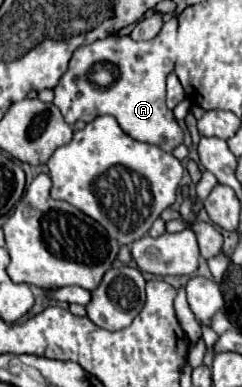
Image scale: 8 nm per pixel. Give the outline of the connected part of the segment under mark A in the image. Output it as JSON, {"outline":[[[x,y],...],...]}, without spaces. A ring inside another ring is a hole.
{"outline":[[[172,17],[150,41],[134,41],[128,35],[108,35],[90,45],[82,45],[74,51],[68,71],[54,87],[54,105],[62,111],[66,123],[92,121],[98,115],[114,115],[120,127],[138,141],[158,145],[164,151],[172,151],[184,141],[184,131],[174,119],[174,113],[166,107],[166,77],[174,71],[176,61],[176,35],[178,19]],[[96,71],[108,71],[106,77],[98,77]]]}

